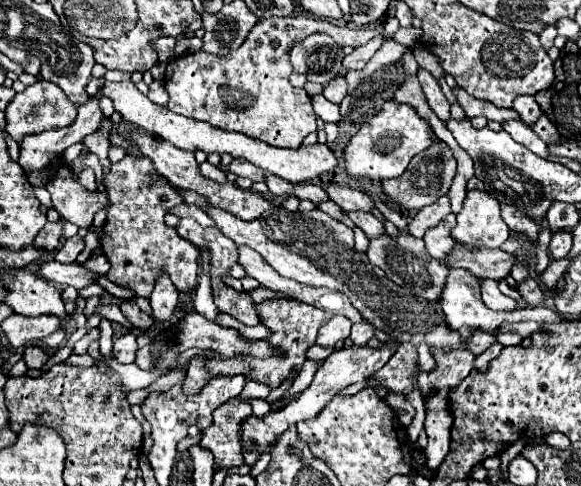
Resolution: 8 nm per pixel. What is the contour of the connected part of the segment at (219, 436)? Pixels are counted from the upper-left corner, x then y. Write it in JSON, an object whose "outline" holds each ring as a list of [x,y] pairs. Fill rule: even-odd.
{"outline":[[[237,397],[213,413],[213,425],[203,431],[199,445],[213,453],[217,469],[243,465],[241,425],[245,419],[249,419],[249,415],[253,415],[251,405]]]}

